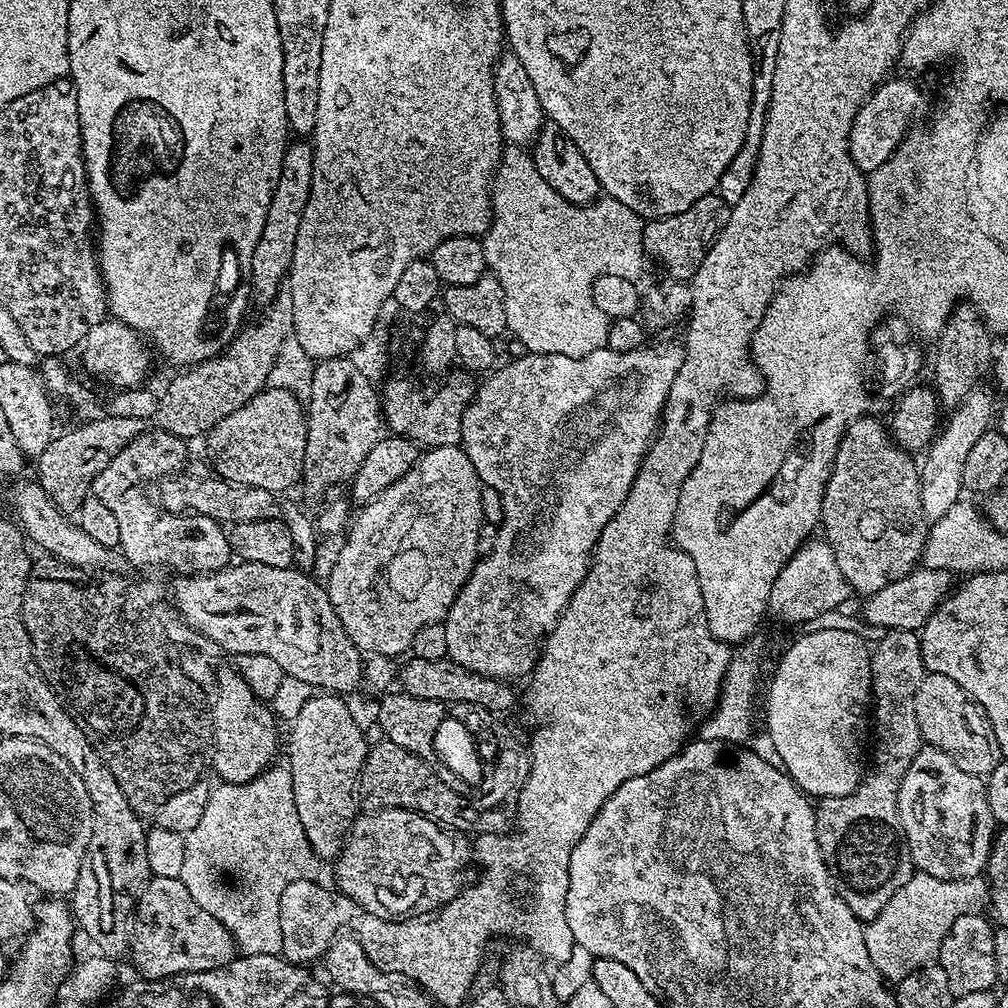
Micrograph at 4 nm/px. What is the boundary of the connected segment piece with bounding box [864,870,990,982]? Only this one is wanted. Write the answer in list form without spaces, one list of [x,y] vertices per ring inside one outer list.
[[[926,870],[913,871],[912,877],[886,902],[874,919],[867,921],[864,929],[866,950],[885,981],[898,982],[914,970],[935,961],[940,947],[958,918],[975,913],[989,903],[990,889],[983,875],[965,880],[947,880],[932,876]]]

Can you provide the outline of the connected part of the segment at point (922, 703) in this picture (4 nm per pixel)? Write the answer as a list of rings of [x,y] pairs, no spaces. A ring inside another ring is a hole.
[[[928,672],[918,686],[914,710],[918,714],[923,743],[942,750],[956,763],[958,770],[966,770],[966,774],[986,778],[992,773],[994,766],[1000,764],[1000,747],[988,715],[966,694],[966,690],[962,690],[962,686],[958,686],[958,682],[954,682],[954,678]]]

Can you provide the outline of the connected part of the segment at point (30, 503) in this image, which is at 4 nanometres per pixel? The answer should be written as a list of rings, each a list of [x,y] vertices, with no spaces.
[[[21,479],[16,489],[13,487],[12,504],[16,507],[15,519],[24,530],[29,541],[41,544],[52,556],[73,564],[76,568],[88,568],[91,564],[100,564],[107,556],[109,549],[102,547],[98,542],[82,530],[75,519],[69,518],[58,505],[46,494],[46,490],[35,479]]]

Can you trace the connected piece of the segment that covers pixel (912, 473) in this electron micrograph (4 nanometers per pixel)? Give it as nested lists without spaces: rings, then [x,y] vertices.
[[[869,414],[861,416],[859,420],[844,431],[844,437],[840,443],[840,449],[836,455],[836,465],[832,467],[832,476],[828,480],[828,485],[824,488],[824,501],[822,502],[822,510],[820,511],[822,517],[822,532],[826,537],[828,544],[834,550],[834,554],[838,558],[838,568],[842,570],[842,574],[846,578],[849,589],[853,593],[856,592],[860,598],[867,598],[872,596],[878,590],[882,590],[882,586],[890,586],[890,582],[898,582],[898,578],[902,578],[906,574],[910,574],[913,568],[921,563],[924,555],[924,543],[928,537],[928,529],[930,522],[924,516],[922,510],[922,490],[920,489],[920,468],[918,467],[911,455],[905,452],[895,440],[892,439],[889,429],[880,420],[875,420],[875,415]]]

